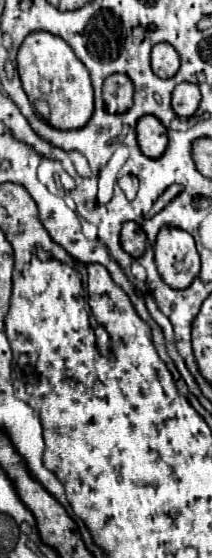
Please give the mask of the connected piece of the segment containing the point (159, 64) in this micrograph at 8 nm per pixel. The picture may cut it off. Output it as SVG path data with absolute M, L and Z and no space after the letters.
M167 42L157 44L151 50L151 68L159 78L173 78L179 70L179 54Z

